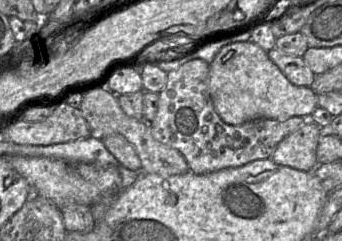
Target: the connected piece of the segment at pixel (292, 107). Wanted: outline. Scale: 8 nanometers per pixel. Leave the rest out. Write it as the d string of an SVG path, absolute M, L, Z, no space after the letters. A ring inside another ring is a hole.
M240 41L220 49L209 64L209 91L215 111L229 125L241 125L257 119L285 121L292 117L309 118L317 108L317 95L310 87L290 83L270 60L267 52L251 41Z

